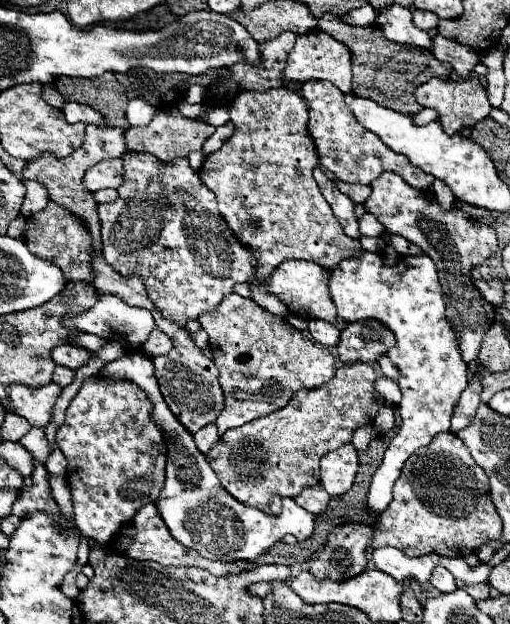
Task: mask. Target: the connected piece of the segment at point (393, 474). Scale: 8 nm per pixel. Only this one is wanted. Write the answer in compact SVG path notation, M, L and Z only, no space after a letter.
M362 252L356 258L342 260L338 270L332 272L330 294L340 318L348 322L364 318L382 320L382 324L396 332L398 340L396 348L388 350L388 358L402 372L402 380L398 380L402 390L402 402L398 404L402 428L392 438L368 492L368 508L382 512L392 500L392 486L408 456L414 450L428 446L436 434L450 430L450 418L458 396L468 386L468 368L458 352L454 332L450 332L450 324L444 320L444 293L434 262L426 254L402 256L396 266L386 266L384 258L372 252Z

